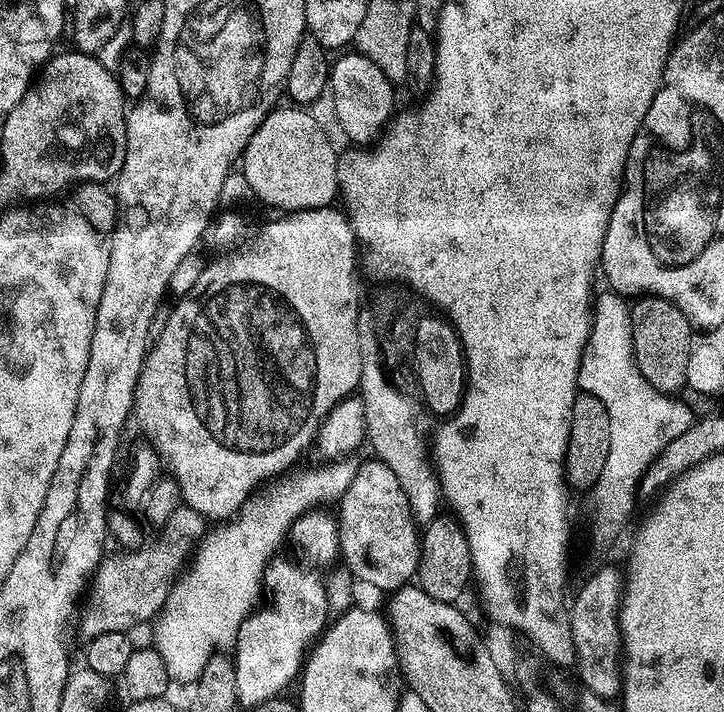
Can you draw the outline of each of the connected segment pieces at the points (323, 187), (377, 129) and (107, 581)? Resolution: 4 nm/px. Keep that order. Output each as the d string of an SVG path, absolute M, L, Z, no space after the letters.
M277 106L269 112L268 117L264 119L262 123L258 126L258 130L250 138L250 142L244 147L244 155L242 157L242 173L249 187L251 188L251 195L253 197L257 196L264 204L269 204L272 208L280 208L281 213L287 214L290 212L301 212L302 210L310 210L311 208L327 208L333 203L332 199L337 199L338 196L338 185L336 182L336 170L338 167L338 151L334 145L328 141L328 136L324 133L324 128L311 116L311 111L305 110L300 106L287 106L288 108L283 108L283 106Z
M348 50L331 61L330 64L330 97L332 96L332 104L336 107L336 120L340 123L340 128L353 140L353 145L368 146L371 140L373 142L381 139L382 133L388 128L390 121L393 119L396 108L396 92L394 84L388 80L386 74L382 72L370 60L356 50Z
M181 506L170 514L169 520L159 529L160 537L152 545L127 551L124 558L105 555L96 568L90 586L90 592L93 592L92 606L84 618L85 637L91 638L107 632L128 632L135 624L144 624L148 619L151 621L163 609L168 591L185 571L190 557L204 540L204 524L206 517L198 510Z

